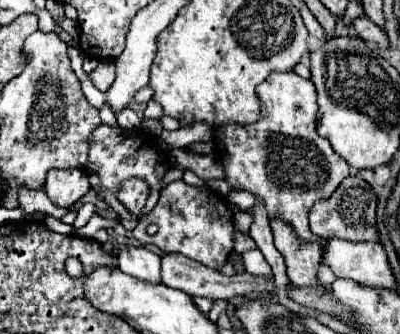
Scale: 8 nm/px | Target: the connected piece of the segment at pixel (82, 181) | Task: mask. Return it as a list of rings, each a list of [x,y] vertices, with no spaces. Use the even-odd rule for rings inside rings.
[[[50,170],[44,184],[44,192],[48,194],[48,198],[62,208],[70,208],[88,190],[90,184],[84,170]]]

